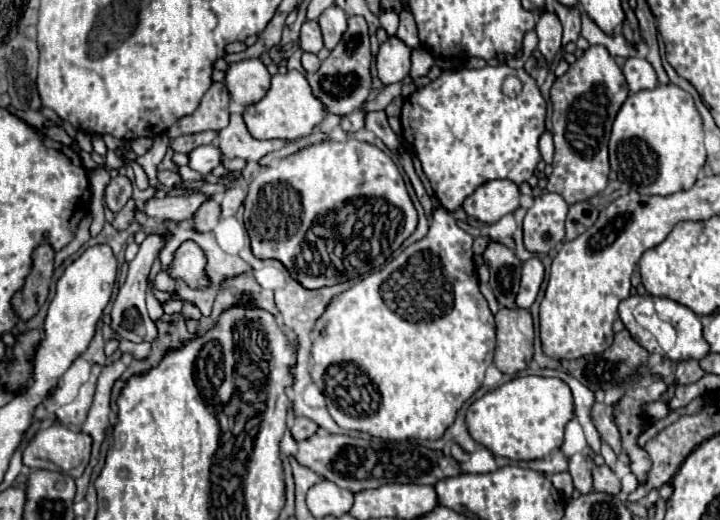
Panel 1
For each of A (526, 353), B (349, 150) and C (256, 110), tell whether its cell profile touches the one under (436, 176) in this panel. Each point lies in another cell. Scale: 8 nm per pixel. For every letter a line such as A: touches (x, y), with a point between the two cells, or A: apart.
A: apart
B: apart
C: apart

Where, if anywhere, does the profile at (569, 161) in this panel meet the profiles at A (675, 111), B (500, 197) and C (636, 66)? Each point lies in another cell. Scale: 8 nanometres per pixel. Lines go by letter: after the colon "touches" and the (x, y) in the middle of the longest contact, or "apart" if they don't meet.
A: touches (611, 130)
B: apart
C: touches (625, 80)

